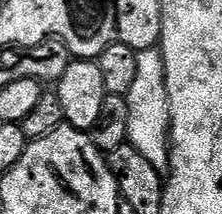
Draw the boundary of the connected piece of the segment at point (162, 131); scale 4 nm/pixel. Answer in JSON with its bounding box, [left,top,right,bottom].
[128,48,171,175]

